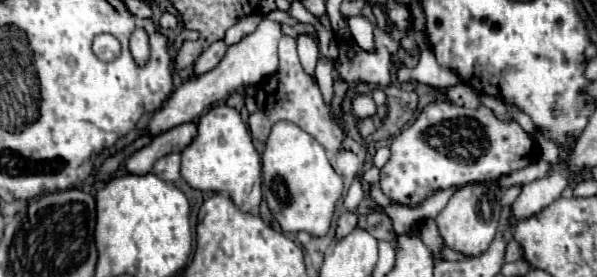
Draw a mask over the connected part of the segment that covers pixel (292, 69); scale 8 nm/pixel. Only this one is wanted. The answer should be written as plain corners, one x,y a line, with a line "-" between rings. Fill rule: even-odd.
284,36
280,40
280,68
278,72
274,72
270,78
264,78
258,84
256,90
256,104
258,104
258,112
250,114
248,118
248,126
254,134
254,138
258,138
260,142
266,140
266,136
270,134
272,124
286,120
292,122
296,126
300,126
302,130
306,130
312,138
316,138
326,152
336,152
340,148
340,142
344,138
342,128
338,126
338,122
334,118
330,118
330,108
322,102
322,94
318,90
318,86
314,84
314,78
310,78
302,66
300,66
300,58
296,52
296,40
290,36

